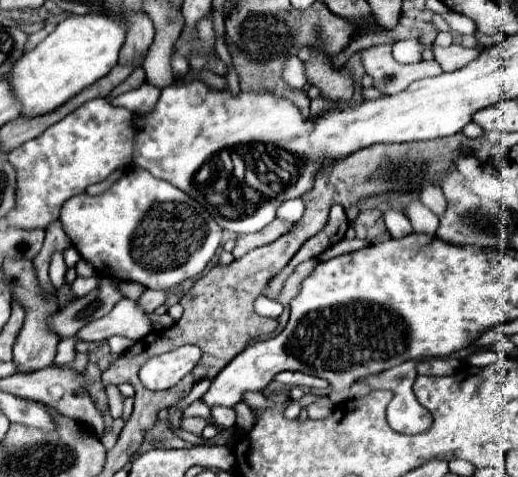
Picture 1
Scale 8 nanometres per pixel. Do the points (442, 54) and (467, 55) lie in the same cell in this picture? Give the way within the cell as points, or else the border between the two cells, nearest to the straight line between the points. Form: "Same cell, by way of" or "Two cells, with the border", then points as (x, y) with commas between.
Same cell, by way of (454, 58)

